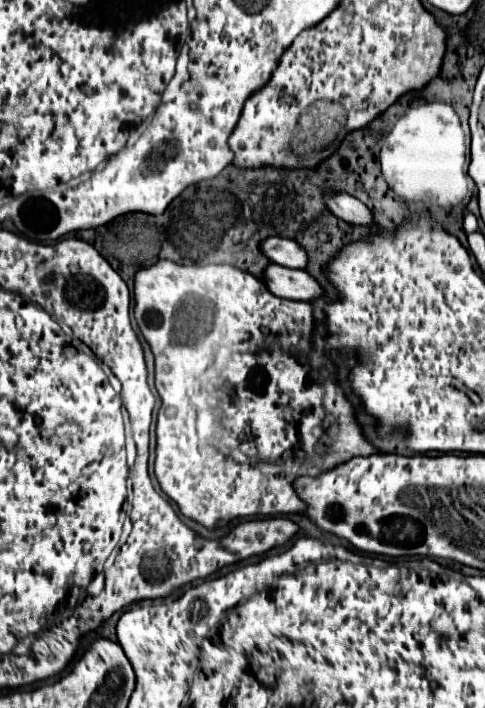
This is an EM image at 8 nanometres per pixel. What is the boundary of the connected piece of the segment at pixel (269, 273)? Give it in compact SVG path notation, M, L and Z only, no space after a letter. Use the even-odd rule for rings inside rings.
M271 263L265 271L265 283L269 291L283 299L313 301L323 295L323 287L301 269L287 269Z

